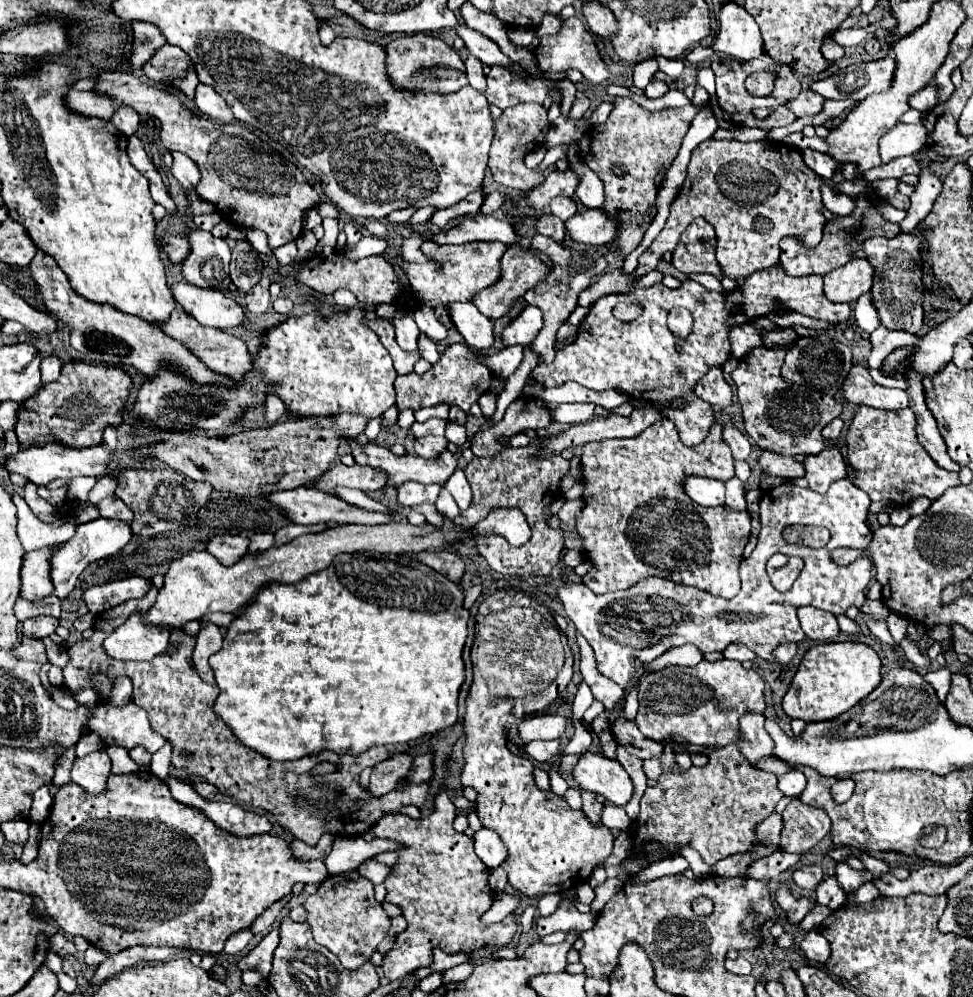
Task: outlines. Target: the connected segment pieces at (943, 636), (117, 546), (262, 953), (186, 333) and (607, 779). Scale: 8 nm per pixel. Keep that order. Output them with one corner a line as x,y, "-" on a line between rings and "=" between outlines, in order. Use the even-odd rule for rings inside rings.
941,625
931,630
926,630
926,633
932,640
942,642
951,637
951,628
=
95,518
91,522
85,522
85,524
77,524
77,532
71,540
59,544
55,550
53,550
53,556
51,556
51,582
55,586
53,594
57,598
67,598
67,594
73,590
75,582
77,582
77,576
85,570
87,564
91,564
93,560
101,560
101,558
107,558
107,556
113,556
115,552
119,552
127,542
131,540
131,528
129,524
121,522
121,520
109,520
109,518
=
273,928
247,956
237,960
239,970
255,970
263,978
269,978
269,974
271,974
271,960
273,960
273,952
275,952
277,944
279,944
279,930
=
175,310
171,314
171,320
169,320
169,324
165,324
163,332
167,336
171,336
173,340
179,340
181,344
185,344
207,368
211,368
217,374
231,376
233,380
241,380
251,370
249,350
241,338
235,338
235,336
231,336
219,328
205,328
193,316
189,316
183,310
=
581,754
573,768
573,778
581,790
603,794
615,806
625,806
633,796
633,782
625,768
601,754

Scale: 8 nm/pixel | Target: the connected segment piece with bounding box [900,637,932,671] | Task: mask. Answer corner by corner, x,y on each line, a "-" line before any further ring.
905,637
900,642
900,646
905,656
911,660
911,663
913,663
919,671
924,671
932,665
932,663
920,652
919,647
909,638

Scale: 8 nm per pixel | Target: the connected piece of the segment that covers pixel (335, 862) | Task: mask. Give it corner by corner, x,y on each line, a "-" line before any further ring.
361,836
335,838
333,848
331,848
329,856
325,858
325,866
331,876
347,874
347,872
357,870
357,866
361,862
365,862
367,858
381,854
381,852
389,852
389,850
397,850
397,844
393,844
391,840
375,838
373,842
365,842

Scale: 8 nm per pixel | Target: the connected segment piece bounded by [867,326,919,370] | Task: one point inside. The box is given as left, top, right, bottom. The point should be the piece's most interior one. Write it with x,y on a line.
884,341

